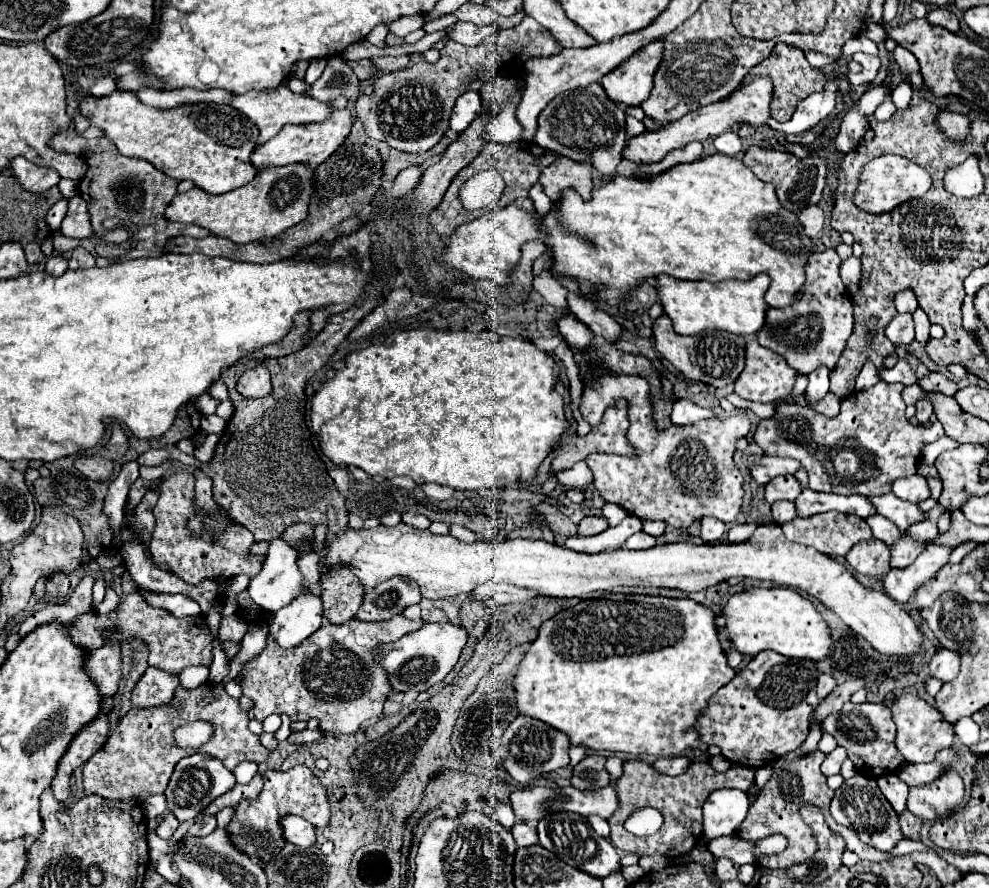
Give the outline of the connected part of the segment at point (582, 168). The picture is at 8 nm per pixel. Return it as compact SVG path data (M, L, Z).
M556 156L554 164L542 170L540 184L552 202L556 202L558 194L566 188L574 188L582 194L582 198L590 198L592 172L594 168L590 162L576 162L568 156Z

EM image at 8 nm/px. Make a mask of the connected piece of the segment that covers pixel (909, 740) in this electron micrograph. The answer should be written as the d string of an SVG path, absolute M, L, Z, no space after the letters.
M904 694L892 706L894 724L898 728L896 734L896 748L906 758L906 762L932 762L936 752L942 748L950 748L954 742L954 726L942 718L942 714L924 702L918 696Z

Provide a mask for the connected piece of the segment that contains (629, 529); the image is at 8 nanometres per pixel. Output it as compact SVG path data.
M626 516L616 528L608 528L596 536L584 538L584 536L572 536L568 538L562 546L568 550L576 550L576 552L588 552L588 554L596 554L596 552L608 552L608 550L616 550L620 546L624 546L624 542L642 530L642 520L634 518L634 516Z

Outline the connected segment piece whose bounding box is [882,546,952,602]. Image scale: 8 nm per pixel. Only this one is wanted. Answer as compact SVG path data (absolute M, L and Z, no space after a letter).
M930 546L930 550L922 552L920 558L912 566L890 568L882 576L884 590L888 594L892 594L890 598L894 598L896 602L908 602L916 594L916 590L920 590L930 578L934 578L934 574L944 564L948 564L950 552L952 552L952 548Z

